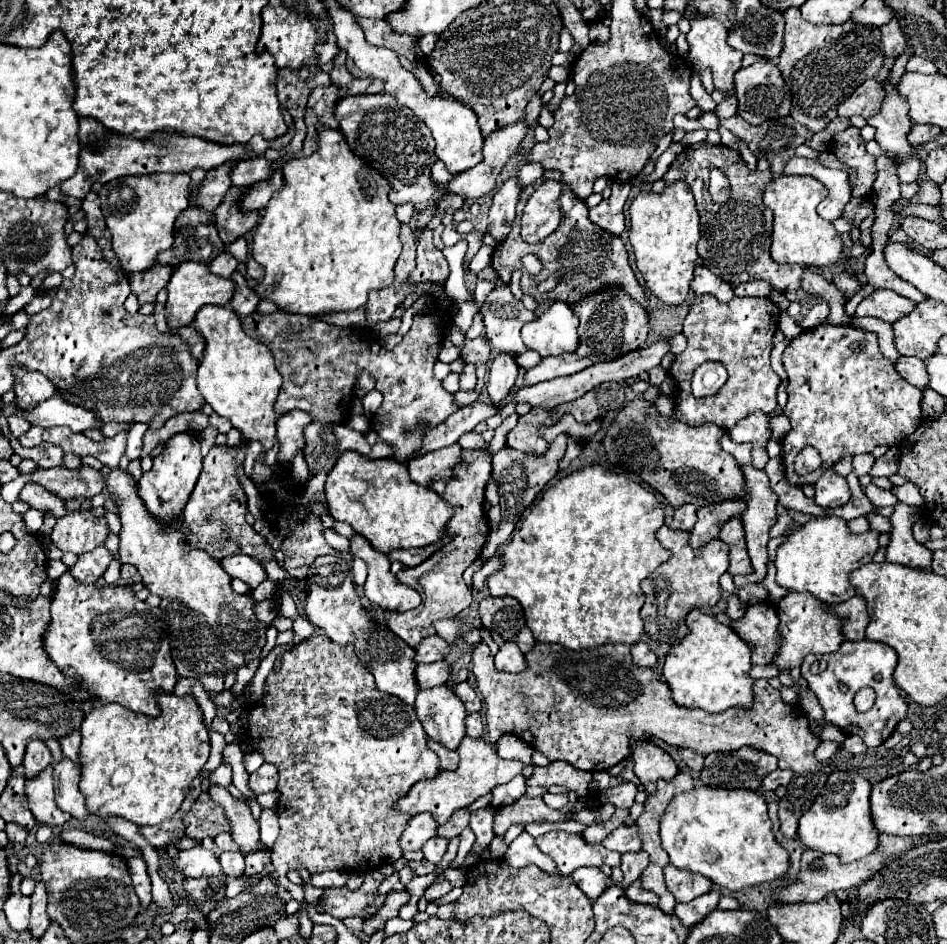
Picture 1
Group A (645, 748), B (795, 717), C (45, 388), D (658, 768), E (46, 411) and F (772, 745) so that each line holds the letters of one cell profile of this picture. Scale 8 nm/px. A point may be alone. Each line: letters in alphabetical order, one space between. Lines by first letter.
A D
B F
C
E

